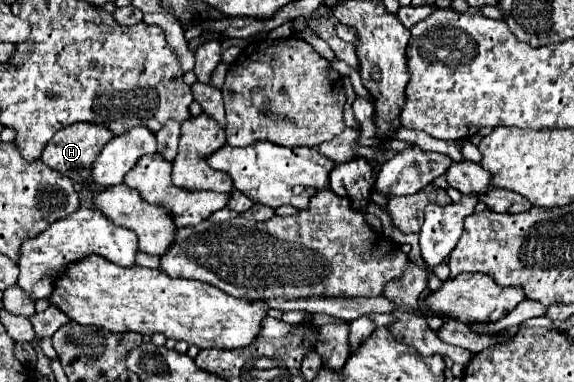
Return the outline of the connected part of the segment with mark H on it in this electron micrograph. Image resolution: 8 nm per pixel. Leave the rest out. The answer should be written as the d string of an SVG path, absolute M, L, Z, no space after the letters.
M73 123L53 135L47 147L41 153L41 161L49 167L57 169L61 175L67 175L73 183L89 183L91 181L91 167L97 159L99 151L111 141L113 133L95 123Z

